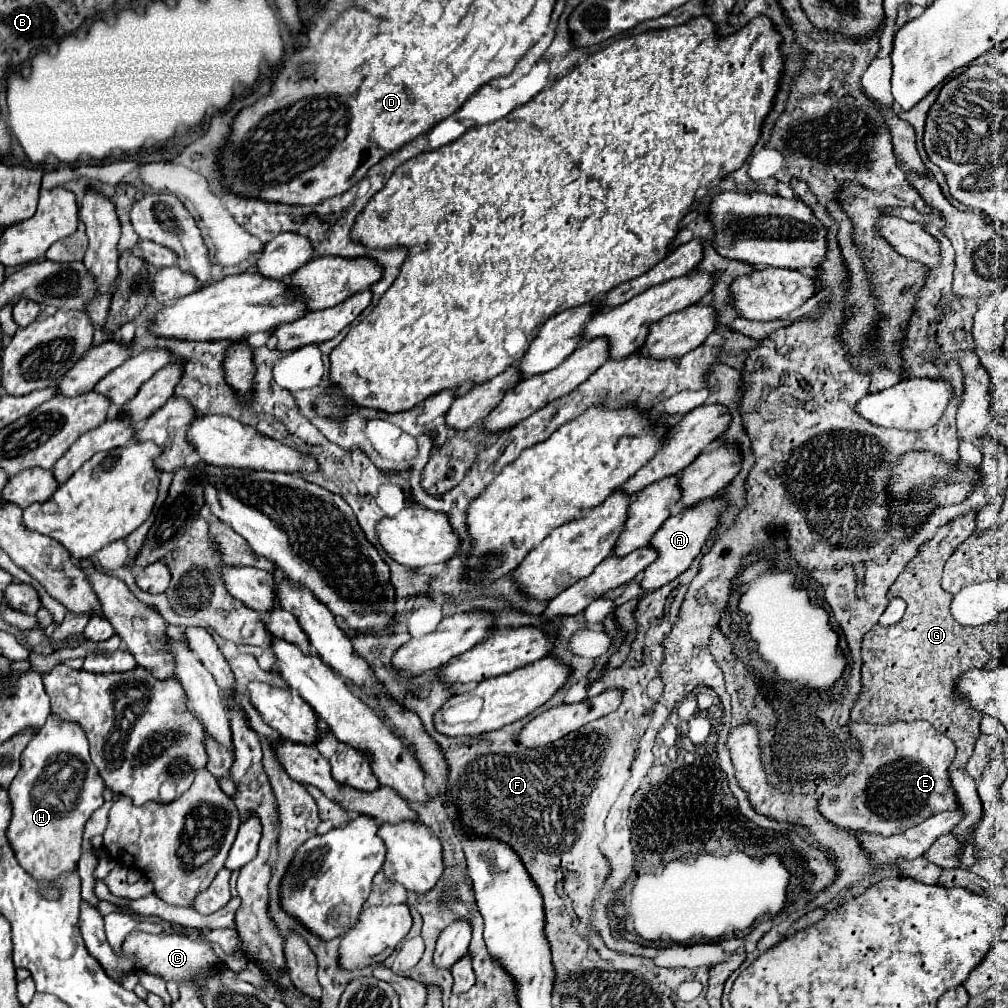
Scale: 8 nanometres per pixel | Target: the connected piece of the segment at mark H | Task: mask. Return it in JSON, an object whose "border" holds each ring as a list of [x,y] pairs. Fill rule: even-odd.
{"border":[[[54,713],[48,715],[44,727],[28,743],[22,753],[22,767],[14,781],[10,783],[10,801],[12,801],[12,821],[8,825],[8,841],[16,853],[18,863],[36,879],[54,879],[62,871],[76,869],[80,859],[80,843],[84,825],[90,815],[104,805],[104,783],[94,767],[88,753],[88,739],[78,723],[62,723]]]}

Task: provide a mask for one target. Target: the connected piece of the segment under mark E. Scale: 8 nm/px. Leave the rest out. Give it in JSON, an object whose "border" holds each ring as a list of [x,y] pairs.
{"border":[[[896,721],[890,725],[852,723],[848,731],[862,743],[864,761],[838,787],[820,799],[820,813],[836,825],[898,835],[930,815],[956,807],[956,793],[950,785],[948,765],[954,757],[954,743],[926,721]]]}

